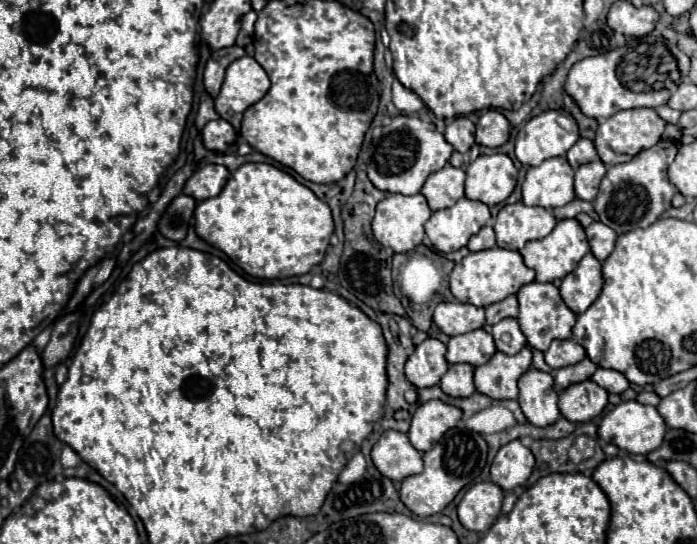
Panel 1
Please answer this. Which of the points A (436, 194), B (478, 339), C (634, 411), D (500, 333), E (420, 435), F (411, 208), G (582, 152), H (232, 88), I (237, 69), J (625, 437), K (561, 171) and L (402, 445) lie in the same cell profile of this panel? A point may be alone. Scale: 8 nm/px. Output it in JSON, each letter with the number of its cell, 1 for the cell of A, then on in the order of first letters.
{"A":1,"B":2,"C":3,"D":4,"E":5,"F":6,"G":7,"H":8,"I":8,"J":3,"K":9,"L":10}

